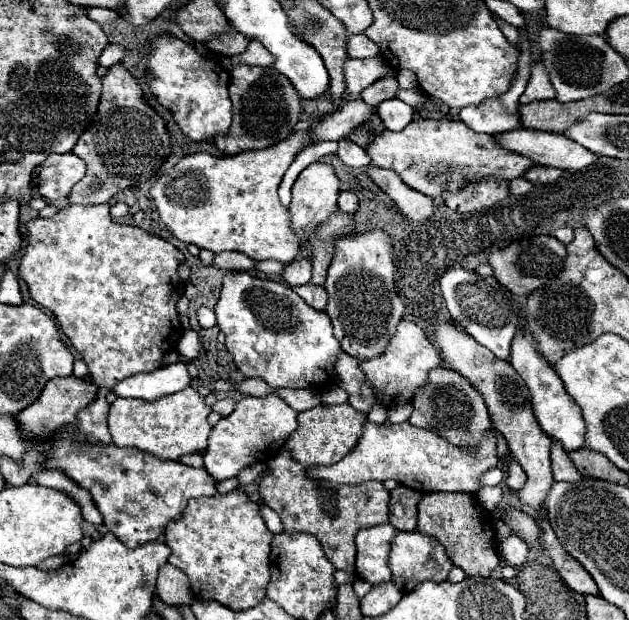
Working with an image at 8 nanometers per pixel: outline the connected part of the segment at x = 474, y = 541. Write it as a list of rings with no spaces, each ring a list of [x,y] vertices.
[[[427,493],[419,501],[417,529],[429,537],[435,537],[445,547],[453,565],[461,567],[467,575],[489,577],[501,563],[497,555],[495,523],[489,511],[481,509],[471,493]]]

